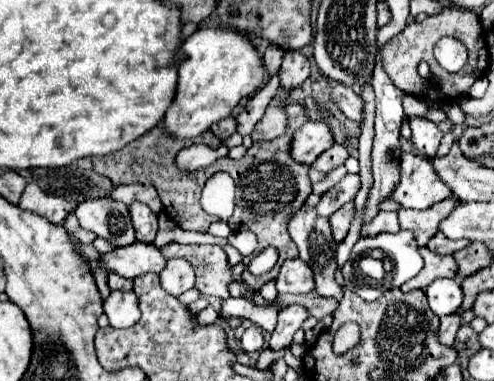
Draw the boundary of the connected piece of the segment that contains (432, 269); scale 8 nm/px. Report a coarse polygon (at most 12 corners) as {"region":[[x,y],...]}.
{"region":[[420,247],[424,269],[400,289],[426,289],[432,281],[458,275],[452,255]]}

